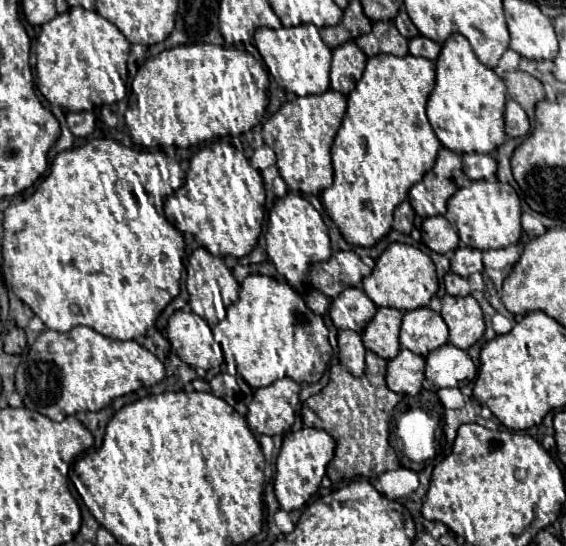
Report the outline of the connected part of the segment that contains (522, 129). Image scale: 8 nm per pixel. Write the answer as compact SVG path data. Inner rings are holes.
M507 101L505 105L505 135L507 137L525 137L529 133L527 113L515 101Z

